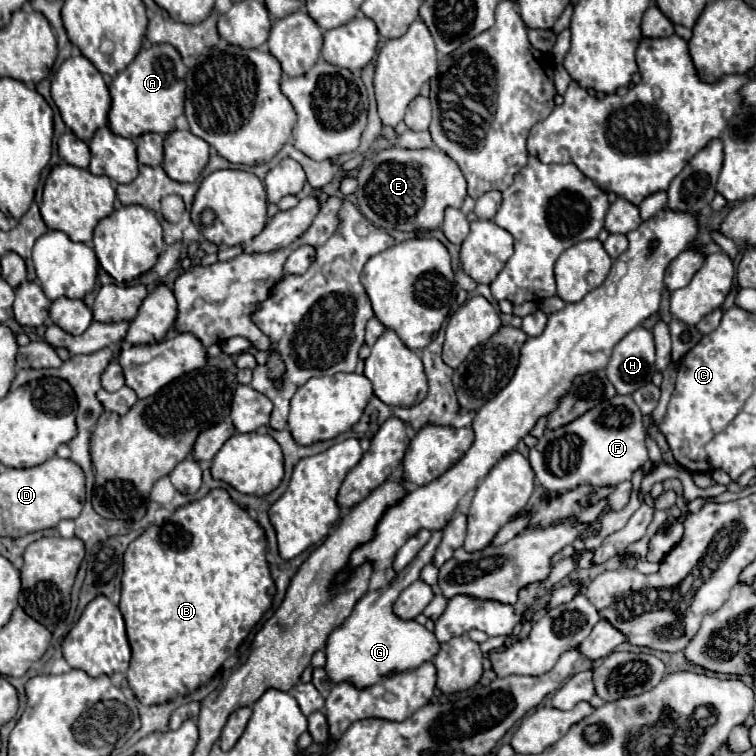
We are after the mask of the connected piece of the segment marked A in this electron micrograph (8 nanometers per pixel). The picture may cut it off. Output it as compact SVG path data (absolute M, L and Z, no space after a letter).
M154 44L150 50L140 50L138 56L114 76L110 84L110 130L116 136L138 138L146 132L168 134L174 130L174 120L184 114L184 90L186 90L186 72L178 50L170 44Z

